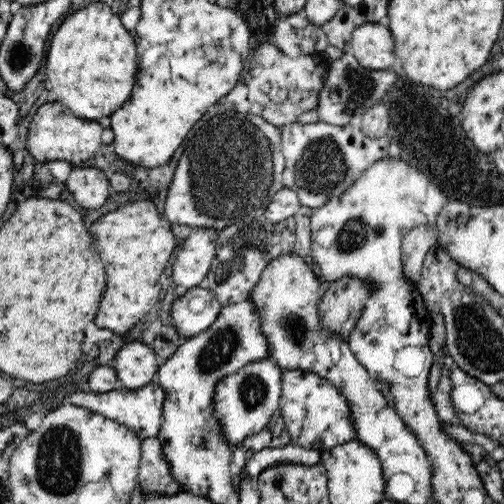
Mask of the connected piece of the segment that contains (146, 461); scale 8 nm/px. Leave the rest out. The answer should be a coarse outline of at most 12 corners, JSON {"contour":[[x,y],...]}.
{"contour":[[156,437],[141,440],[143,499],[180,491]]}

